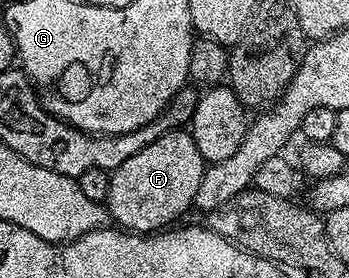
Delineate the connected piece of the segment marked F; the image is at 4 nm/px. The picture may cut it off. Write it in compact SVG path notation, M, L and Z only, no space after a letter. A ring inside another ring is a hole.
M185 130L163 133L151 146L131 154L123 166L110 175L110 190L104 203L114 225L126 232L152 234L168 229L185 211L193 208L195 190L205 173L207 162L199 154L192 135Z

